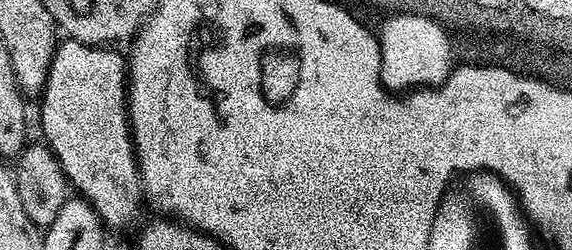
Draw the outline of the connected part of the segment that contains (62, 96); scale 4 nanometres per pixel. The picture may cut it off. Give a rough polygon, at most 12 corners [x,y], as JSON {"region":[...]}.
{"region":[[67,38],[42,139],[108,229],[144,199],[129,64]]}

